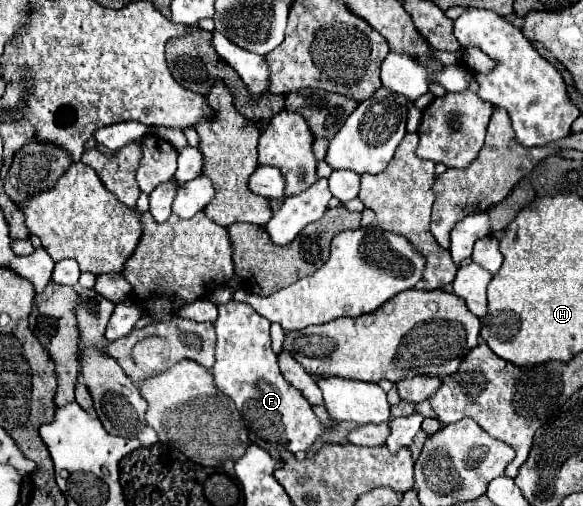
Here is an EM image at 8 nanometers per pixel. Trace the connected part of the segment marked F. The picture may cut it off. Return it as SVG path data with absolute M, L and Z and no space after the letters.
M229 300L227 304L221 304L215 320L217 348L211 374L215 386L235 402L253 444L261 446L271 456L279 456L281 450L289 450L293 454L305 452L325 428L303 394L283 378L277 354L271 348L269 326L271 322L261 318L245 302Z

